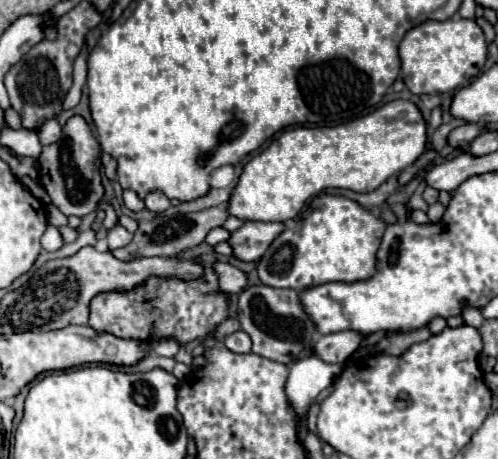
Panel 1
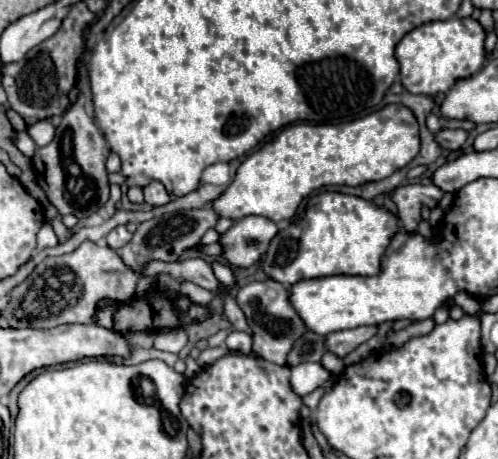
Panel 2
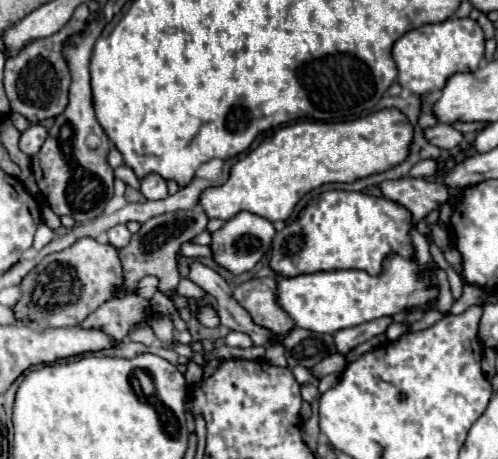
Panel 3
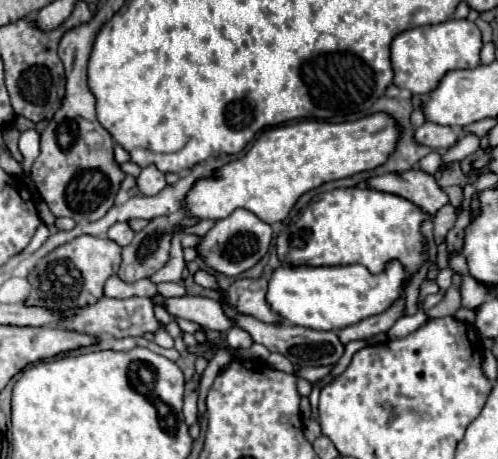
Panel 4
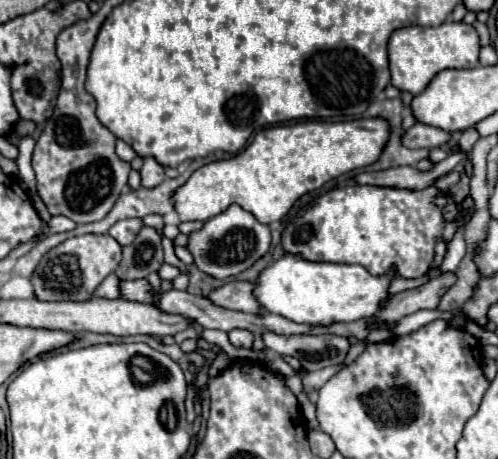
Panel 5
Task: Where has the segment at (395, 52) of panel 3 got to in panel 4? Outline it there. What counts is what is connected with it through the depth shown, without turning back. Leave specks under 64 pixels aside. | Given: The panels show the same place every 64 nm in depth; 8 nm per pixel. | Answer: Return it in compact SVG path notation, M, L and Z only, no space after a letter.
M446 20L436 26L418 26L400 32L390 44L390 58L394 70L394 84L412 94L428 94L436 88L440 78L458 68L476 68L480 64L482 38L474 22Z

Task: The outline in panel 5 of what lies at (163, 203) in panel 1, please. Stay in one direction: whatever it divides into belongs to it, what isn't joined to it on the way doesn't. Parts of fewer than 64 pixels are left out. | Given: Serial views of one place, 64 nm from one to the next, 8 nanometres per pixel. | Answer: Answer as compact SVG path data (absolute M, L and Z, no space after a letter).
M144 158L144 166L142 166L140 174L142 174L142 186L146 186L146 188L154 188L166 178L164 166L160 166L154 158Z

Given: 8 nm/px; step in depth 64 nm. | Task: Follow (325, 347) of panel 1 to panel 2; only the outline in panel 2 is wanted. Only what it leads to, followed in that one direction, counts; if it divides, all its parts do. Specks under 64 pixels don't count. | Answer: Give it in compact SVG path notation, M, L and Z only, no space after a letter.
M372 326L372 328L352 328L352 330L344 330L344 332L332 332L332 334L326 336L328 350L338 354L340 358L344 358L348 352L358 348L362 342L370 340L376 332L378 332L378 326Z

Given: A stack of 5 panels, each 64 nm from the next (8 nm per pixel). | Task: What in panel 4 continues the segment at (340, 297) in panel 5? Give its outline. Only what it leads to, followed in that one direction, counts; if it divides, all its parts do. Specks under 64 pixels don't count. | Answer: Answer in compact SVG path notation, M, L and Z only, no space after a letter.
M392 260L384 272L370 274L364 266L292 266L282 264L268 278L266 300L270 308L294 326L312 330L342 330L368 316L382 314L402 296L404 272L398 260Z

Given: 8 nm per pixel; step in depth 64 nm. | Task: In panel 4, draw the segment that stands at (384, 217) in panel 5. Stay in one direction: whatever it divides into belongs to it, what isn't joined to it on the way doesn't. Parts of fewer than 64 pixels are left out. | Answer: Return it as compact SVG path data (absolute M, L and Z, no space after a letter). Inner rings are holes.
M336 188L308 204L302 216L278 234L278 256L288 264L308 266L362 264L372 274L380 274L386 262L398 260L406 274L414 274L430 258L428 240L420 232L420 226L432 218L434 216L424 212L418 204L396 194L372 188ZM286 256L298 256L300 260L292 262Z

